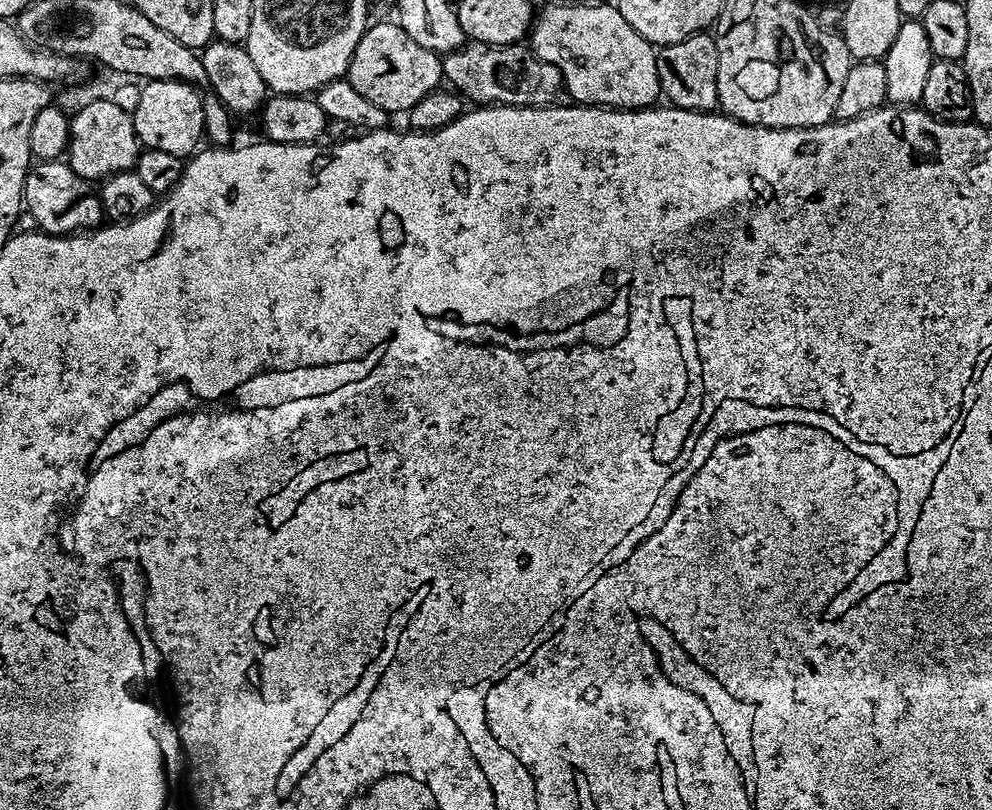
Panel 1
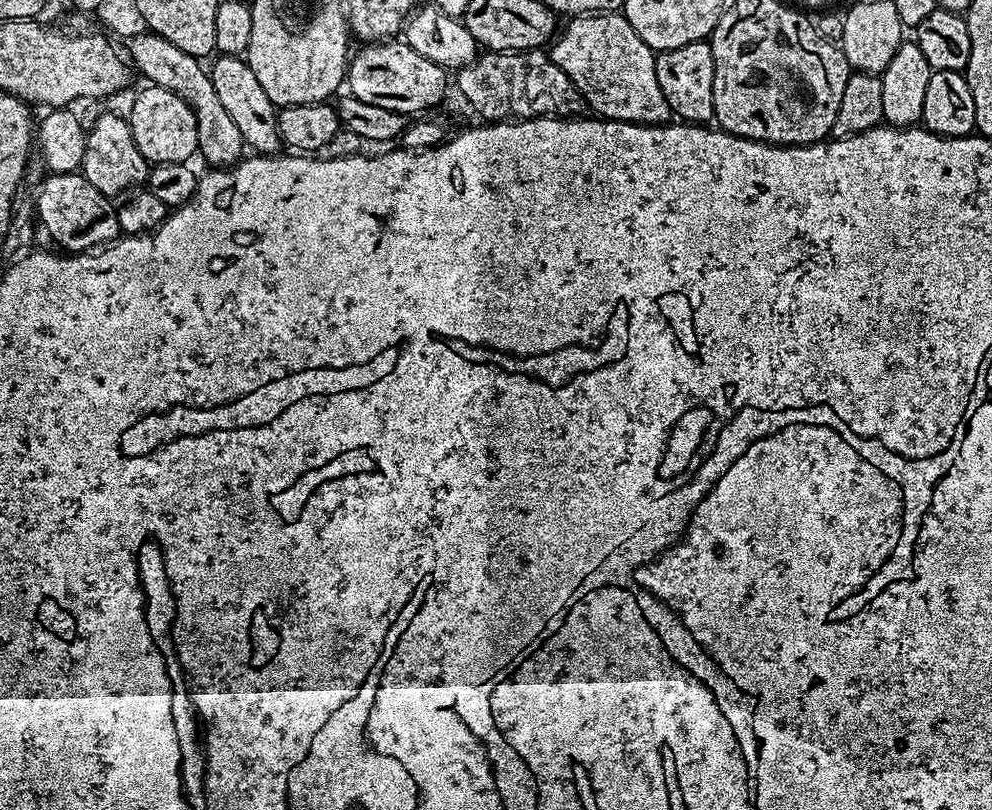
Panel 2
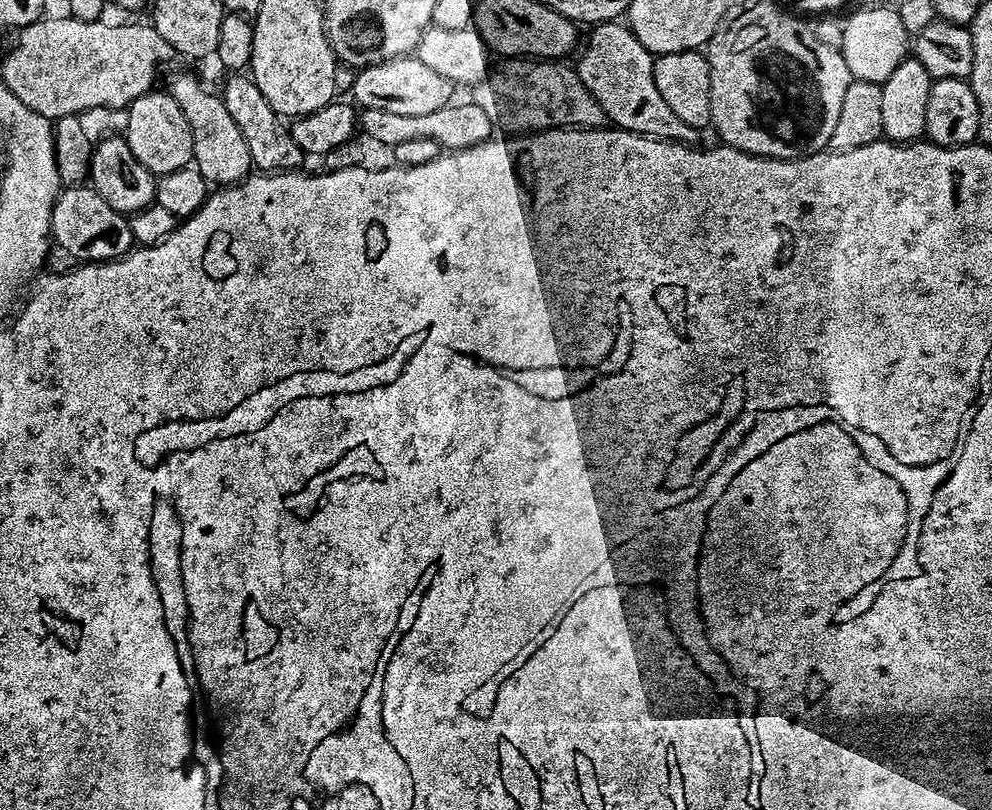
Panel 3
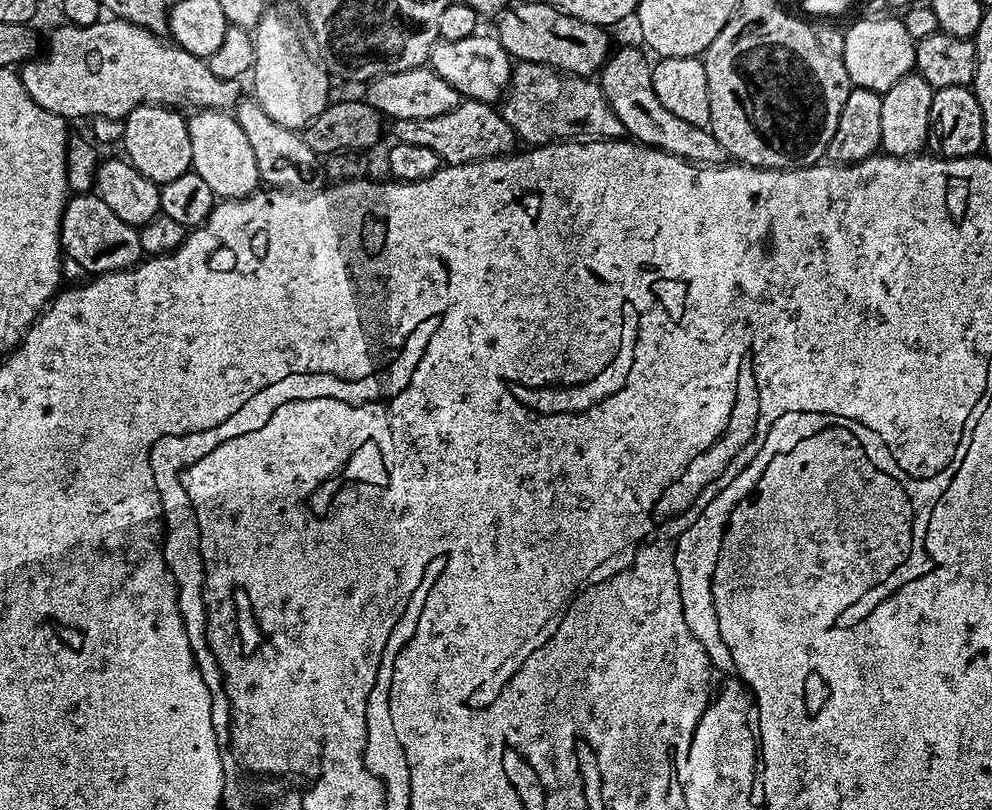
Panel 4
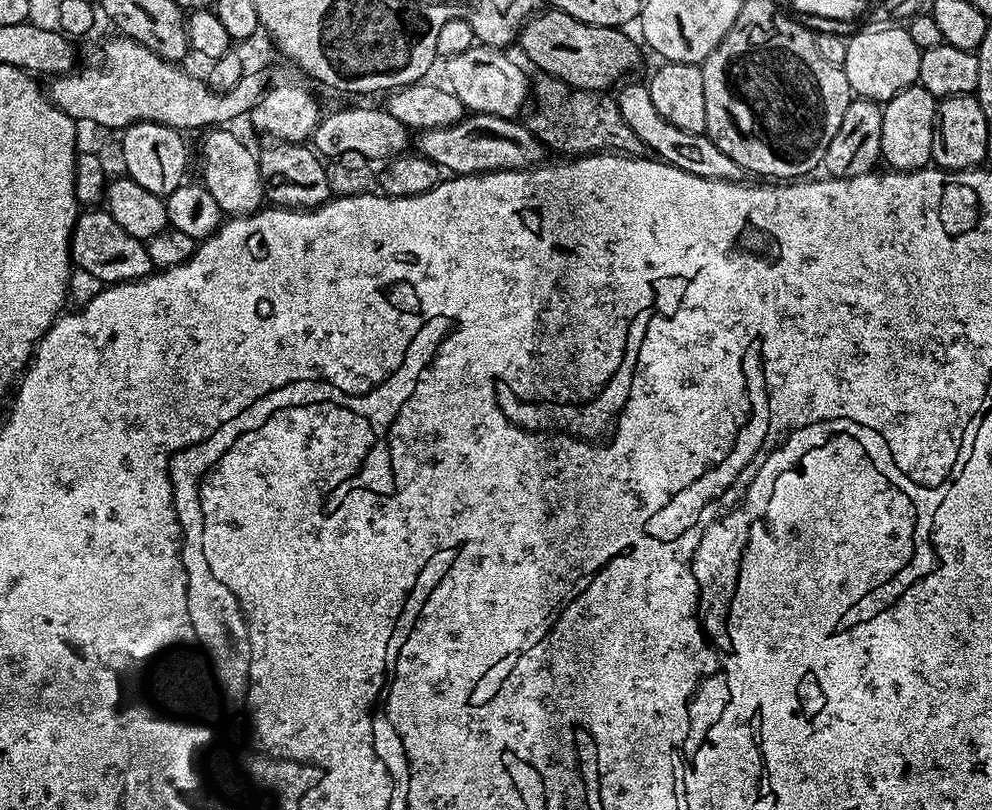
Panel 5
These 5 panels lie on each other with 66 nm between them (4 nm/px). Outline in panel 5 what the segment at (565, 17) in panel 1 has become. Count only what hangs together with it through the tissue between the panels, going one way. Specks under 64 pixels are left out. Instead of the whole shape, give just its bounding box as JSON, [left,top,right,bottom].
[615,83,745,182]

